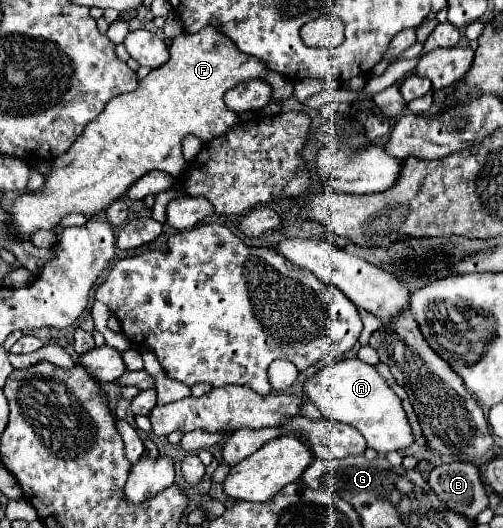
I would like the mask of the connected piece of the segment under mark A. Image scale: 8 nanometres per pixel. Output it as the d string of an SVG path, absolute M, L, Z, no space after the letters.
M358 357L338 361L318 371L304 383L304 395L326 417L356 427L364 435L368 447L376 449L378 453L404 451L414 443L414 433L406 419L402 399L392 391L376 367L360 361Z

